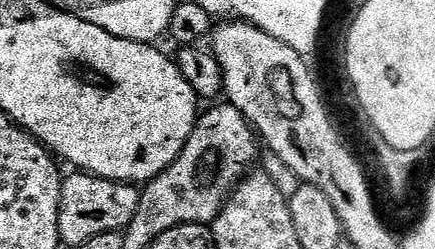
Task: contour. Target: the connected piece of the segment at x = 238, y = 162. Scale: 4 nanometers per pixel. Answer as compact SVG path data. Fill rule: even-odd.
M228 103L207 110L196 118L193 127L183 139L181 153L185 161L185 169L189 173L203 173L207 169L207 157L215 155L219 158L217 177L221 184L232 184L242 176L242 169L249 164L255 155L257 139L245 117L237 108ZM241 173L241 174L240 174Z

